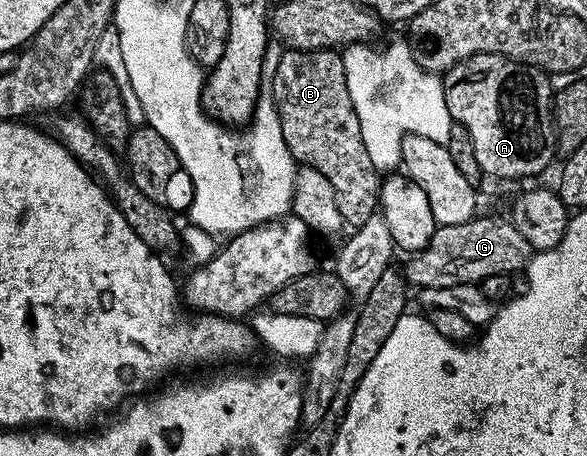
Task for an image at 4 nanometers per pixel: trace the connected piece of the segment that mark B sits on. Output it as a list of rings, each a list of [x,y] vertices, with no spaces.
[[[292,48],[282,53],[277,72],[273,75],[271,96],[272,102],[276,104],[276,115],[281,125],[282,139],[286,143],[286,148],[289,149],[295,162],[317,169],[328,178],[338,195],[337,207],[344,224],[353,229],[360,227],[369,221],[369,217],[377,213],[381,179],[361,138],[360,121],[345,81],[343,56],[340,52],[328,48],[308,51]]]

